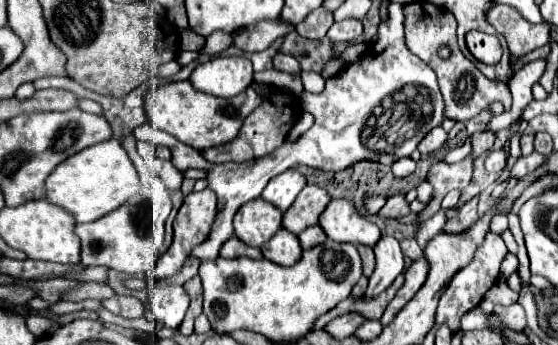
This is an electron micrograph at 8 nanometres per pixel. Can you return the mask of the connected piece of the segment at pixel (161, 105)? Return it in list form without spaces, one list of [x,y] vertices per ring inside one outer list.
[[[175,81],[167,85],[159,85],[145,95],[145,111],[151,123],[181,143],[203,151],[213,145],[223,145],[225,141],[237,137],[245,117],[261,103],[261,97],[249,87],[245,93],[239,93],[231,99],[221,99],[215,95],[201,93],[193,89],[189,81]]]

